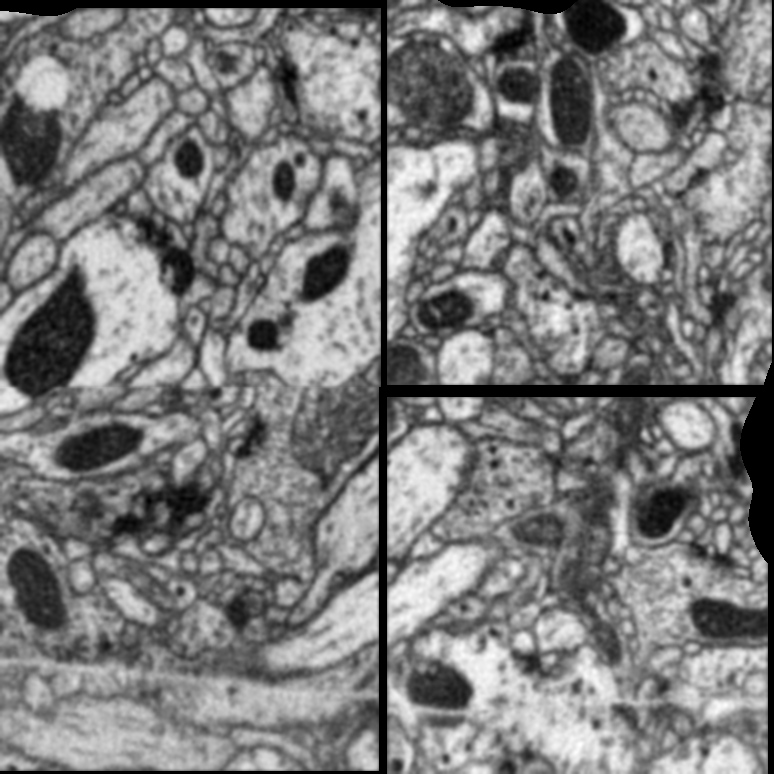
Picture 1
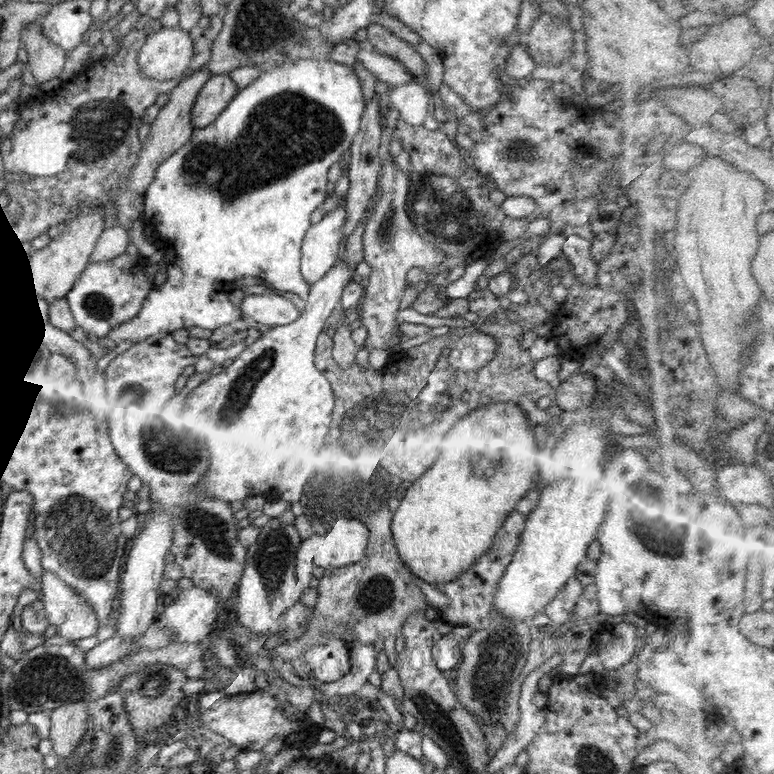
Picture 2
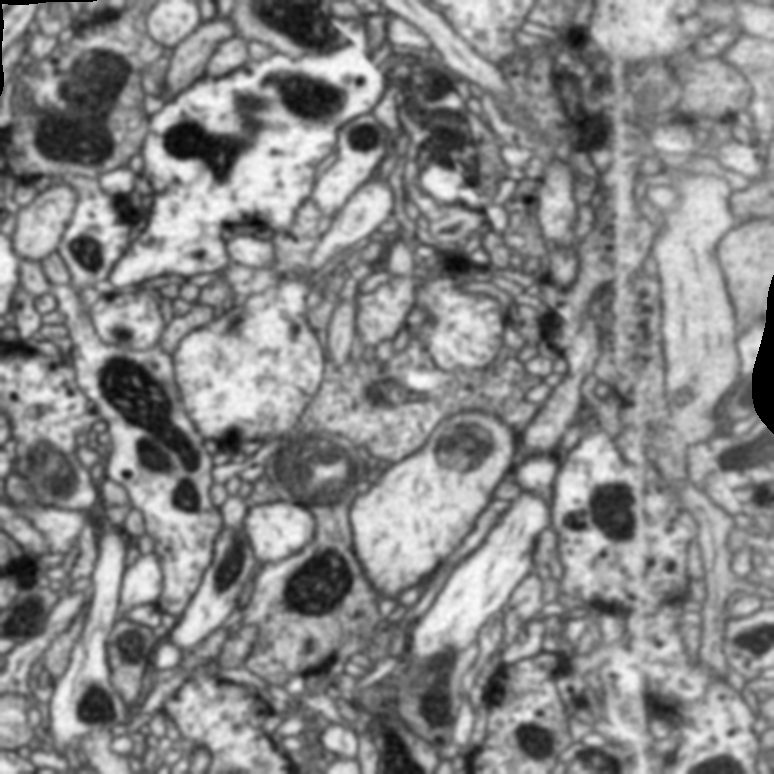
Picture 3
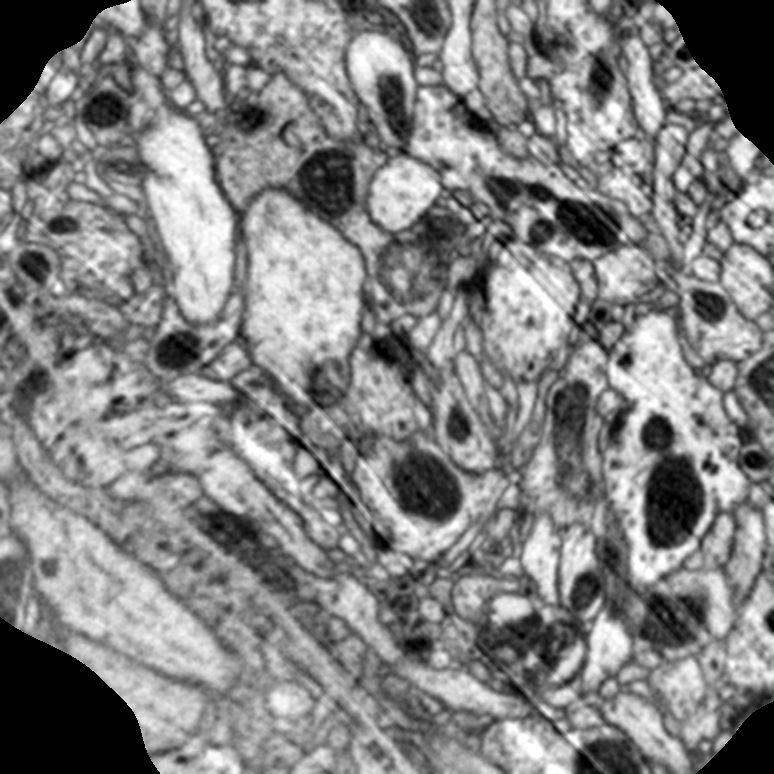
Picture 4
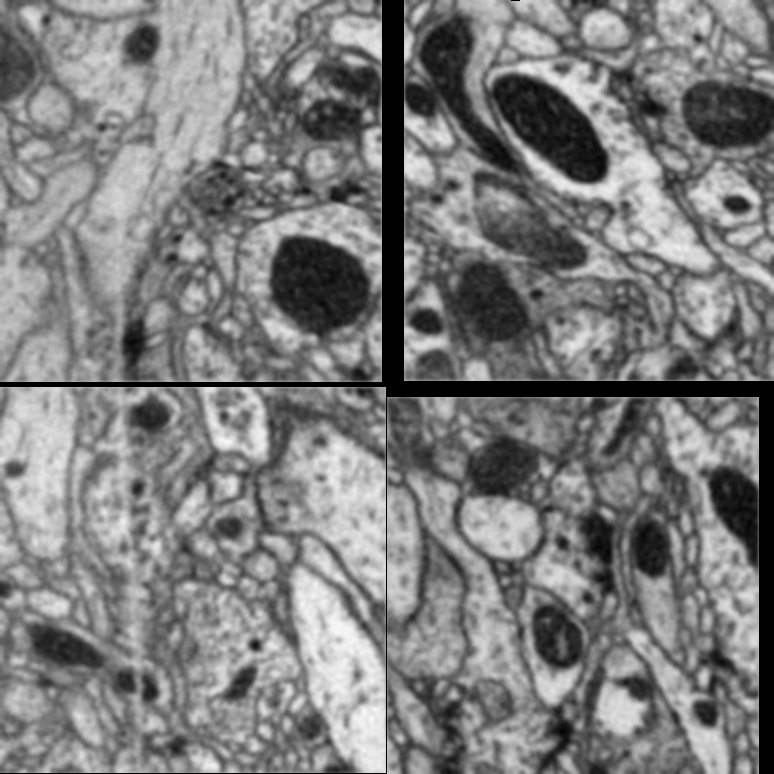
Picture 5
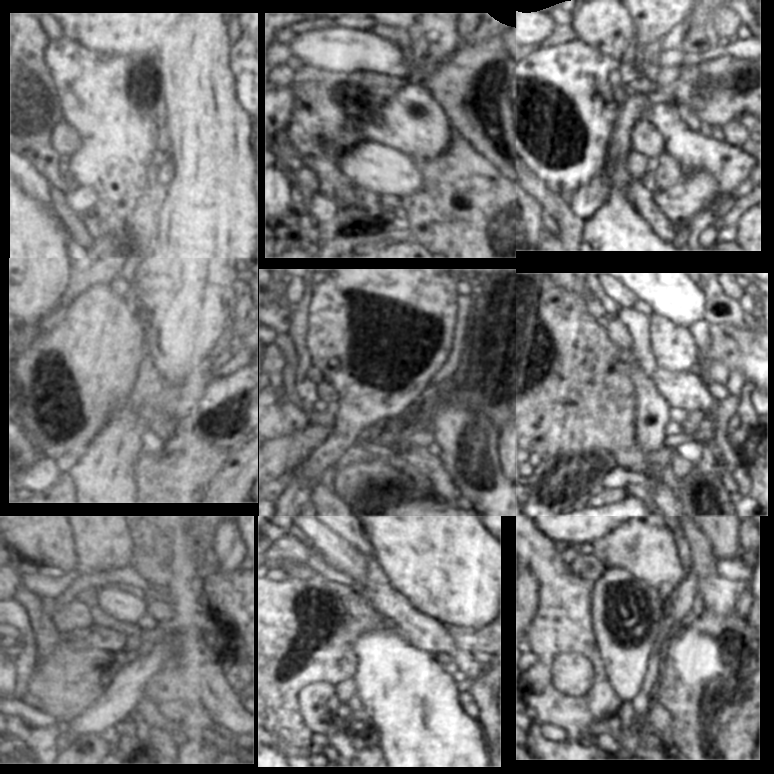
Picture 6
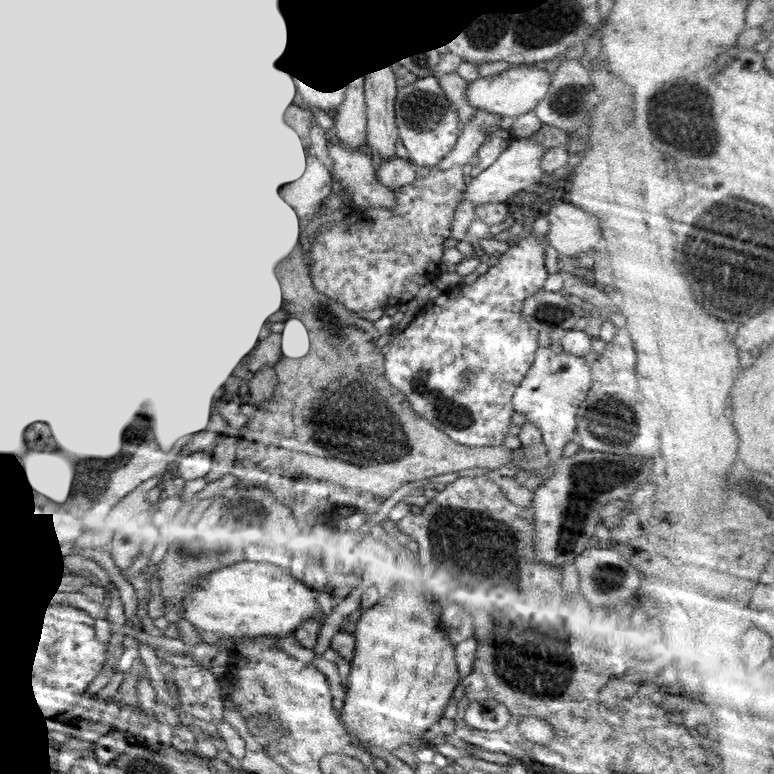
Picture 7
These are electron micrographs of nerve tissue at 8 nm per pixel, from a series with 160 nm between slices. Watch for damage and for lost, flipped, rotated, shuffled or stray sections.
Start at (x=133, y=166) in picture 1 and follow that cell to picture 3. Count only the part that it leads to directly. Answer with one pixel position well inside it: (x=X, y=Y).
(x=190, y=58)

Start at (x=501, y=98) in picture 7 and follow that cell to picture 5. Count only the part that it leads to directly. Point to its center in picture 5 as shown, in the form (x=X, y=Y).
(x=377, y=39)

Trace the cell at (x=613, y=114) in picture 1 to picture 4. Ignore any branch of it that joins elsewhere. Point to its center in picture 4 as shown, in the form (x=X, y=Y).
(x=507, y=104)

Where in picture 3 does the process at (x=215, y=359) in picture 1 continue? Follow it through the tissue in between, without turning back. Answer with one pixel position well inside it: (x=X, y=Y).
(x=250, y=251)

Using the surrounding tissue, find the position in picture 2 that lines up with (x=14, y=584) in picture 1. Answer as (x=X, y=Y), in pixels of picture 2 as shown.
(x=535, y=132)

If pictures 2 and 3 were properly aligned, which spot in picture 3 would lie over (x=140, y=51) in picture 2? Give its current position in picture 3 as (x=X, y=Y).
(x=145, y=5)

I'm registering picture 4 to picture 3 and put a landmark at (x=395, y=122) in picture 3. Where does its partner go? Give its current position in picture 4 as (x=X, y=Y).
(x=569, y=616)

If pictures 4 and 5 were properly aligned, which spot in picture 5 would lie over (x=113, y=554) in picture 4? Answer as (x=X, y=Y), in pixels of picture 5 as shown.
(x=70, y=399)

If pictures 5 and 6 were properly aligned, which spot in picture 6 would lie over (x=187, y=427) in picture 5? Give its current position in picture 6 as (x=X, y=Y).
(x=249, y=438)

